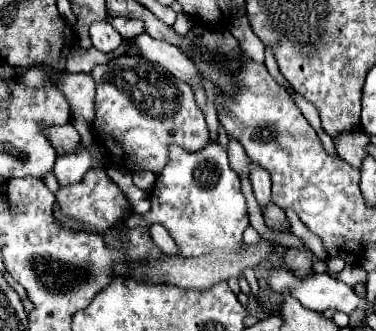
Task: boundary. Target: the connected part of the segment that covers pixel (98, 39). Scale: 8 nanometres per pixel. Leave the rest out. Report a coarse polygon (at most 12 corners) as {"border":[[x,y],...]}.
{"border":[[107,20],[93,22],[89,36],[101,52],[113,52],[123,38]]}

